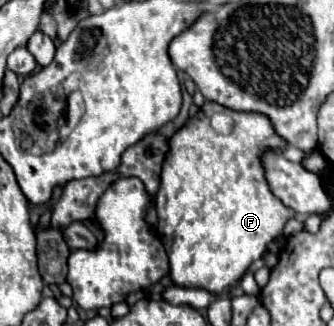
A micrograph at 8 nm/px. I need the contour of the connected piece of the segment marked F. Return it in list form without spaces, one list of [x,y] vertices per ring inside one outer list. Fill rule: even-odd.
[[[204,102],[204,106],[170,138],[170,150],[162,164],[160,190],[156,194],[158,232],[170,258],[170,278],[178,286],[198,286],[210,292],[226,292],[248,266],[260,258],[268,244],[282,234],[288,220],[296,216],[294,210],[282,204],[270,190],[266,170],[262,166],[264,152],[280,152],[288,148],[288,142],[280,138],[268,116],[260,112],[238,112],[216,102]],[[214,112],[226,112],[234,118],[232,134],[218,134],[210,126]]]

